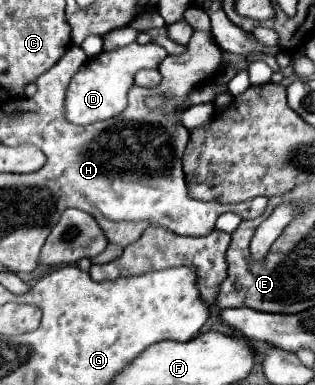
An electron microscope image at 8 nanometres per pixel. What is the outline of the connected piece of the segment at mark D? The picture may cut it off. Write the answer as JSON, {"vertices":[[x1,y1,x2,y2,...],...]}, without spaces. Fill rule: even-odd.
{"vertices":[[129,44,125,48,113,52,101,52,95,58,89,58,87,64,81,66,77,76,73,76,67,90,67,120,73,124,93,124,101,120,109,120,121,114,127,108,127,92,133,86,133,74,141,68,157,68,161,60,165,60,165,48,157,44]]}

